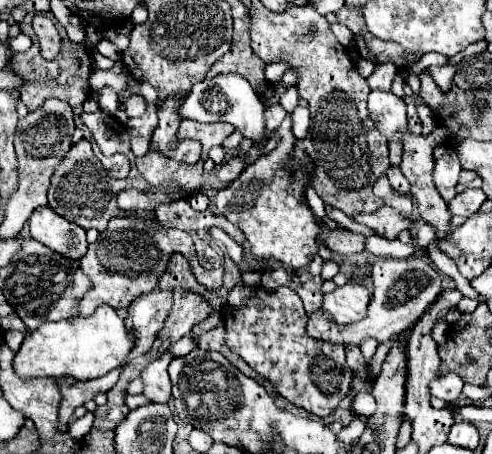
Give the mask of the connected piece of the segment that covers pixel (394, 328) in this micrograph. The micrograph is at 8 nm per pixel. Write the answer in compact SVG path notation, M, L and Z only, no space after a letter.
M382 258L372 264L372 280L374 280L374 294L368 306L368 316L364 320L354 324L336 324L334 318L320 308L308 314L308 326L306 326L308 336L322 342L340 342L340 344L356 344L356 346L360 346L360 342L368 336L386 342L392 334L410 330L416 324L416 320L424 314L424 310L442 292L442 280L438 270L422 258L406 258L406 260Z

